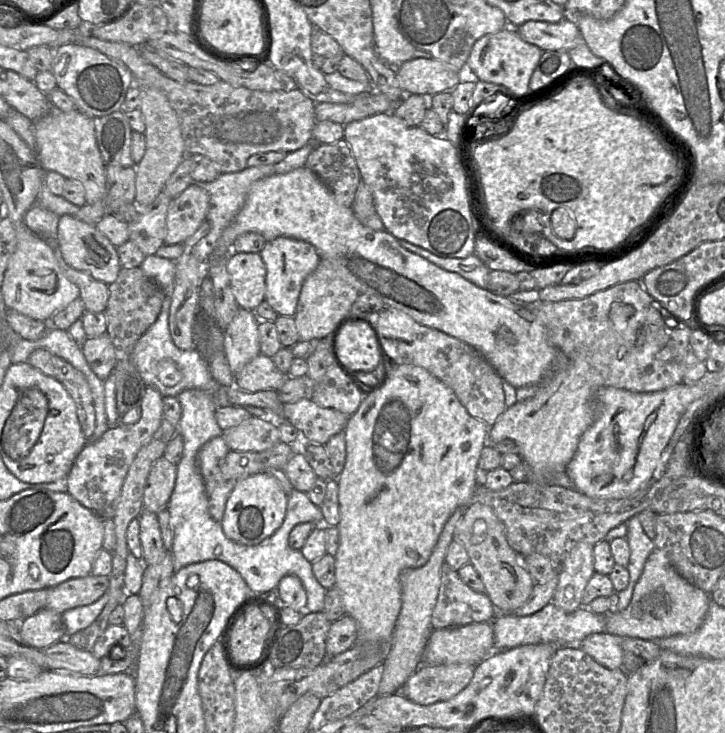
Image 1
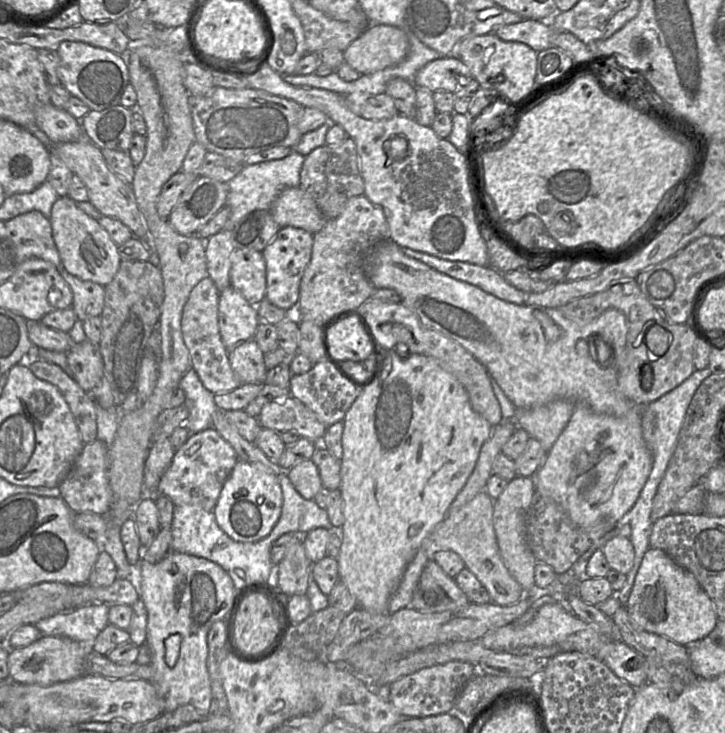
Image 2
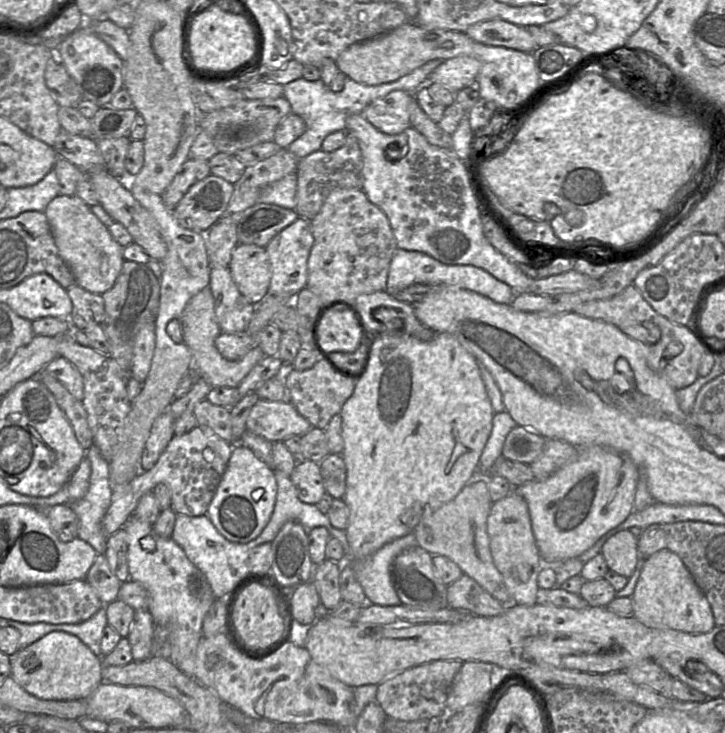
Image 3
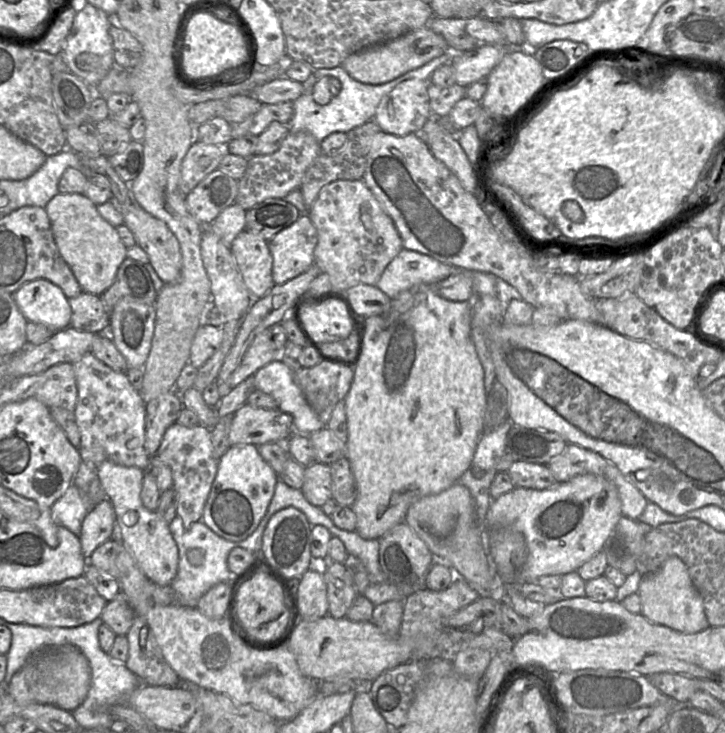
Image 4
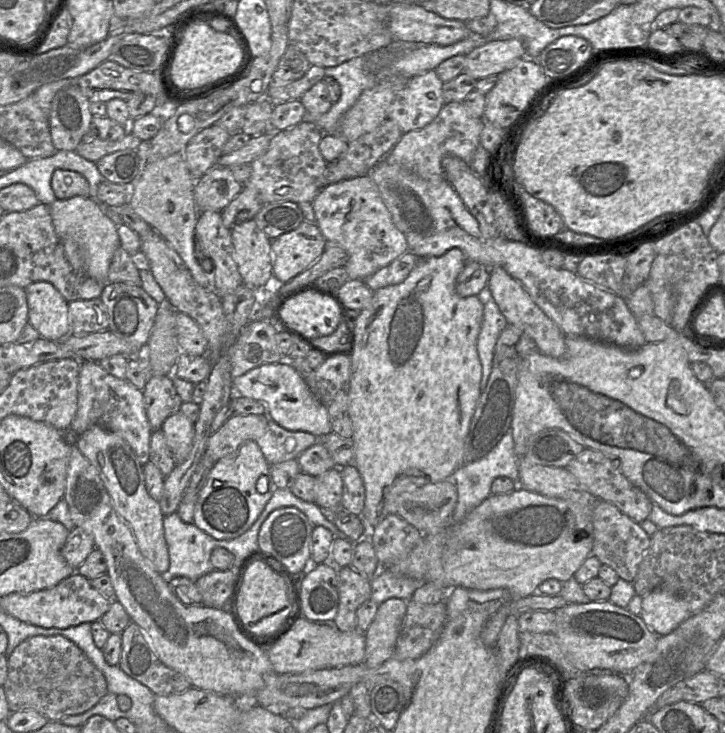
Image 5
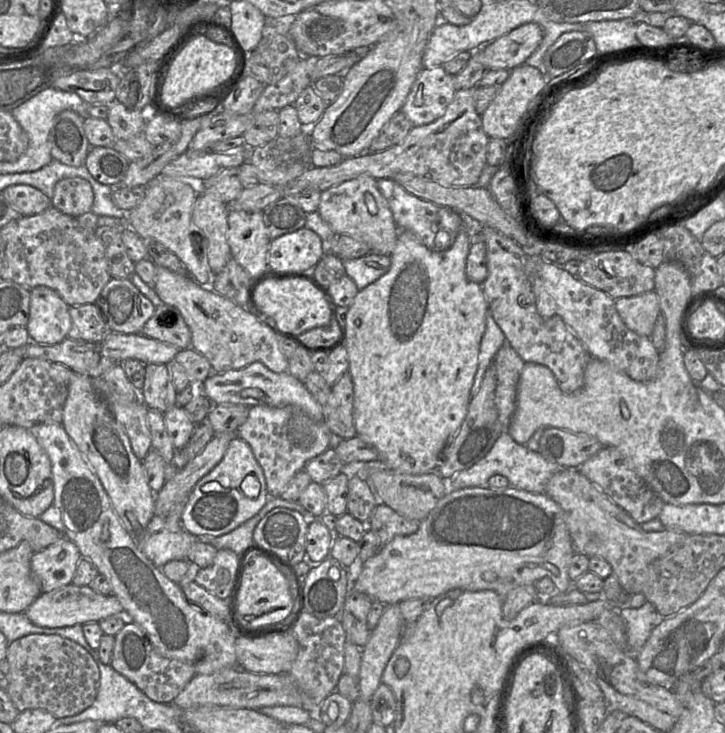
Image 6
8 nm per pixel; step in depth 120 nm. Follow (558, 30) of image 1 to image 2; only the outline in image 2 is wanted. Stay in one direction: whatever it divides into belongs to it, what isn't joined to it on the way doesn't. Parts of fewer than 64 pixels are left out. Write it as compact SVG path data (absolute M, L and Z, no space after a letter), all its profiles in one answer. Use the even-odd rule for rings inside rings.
M523 19L517 23L501 25L492 33L501 40L521 42L540 52L552 47L551 36L555 31L549 21Z

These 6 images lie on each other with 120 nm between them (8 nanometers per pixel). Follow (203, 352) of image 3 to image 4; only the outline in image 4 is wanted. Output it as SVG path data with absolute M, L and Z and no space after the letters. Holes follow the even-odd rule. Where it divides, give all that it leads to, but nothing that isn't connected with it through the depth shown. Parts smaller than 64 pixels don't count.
M268 329L257 334L246 350L239 366L229 377L230 388L234 388L249 376L254 375L258 369L277 358L278 355L279 353L268 336Z

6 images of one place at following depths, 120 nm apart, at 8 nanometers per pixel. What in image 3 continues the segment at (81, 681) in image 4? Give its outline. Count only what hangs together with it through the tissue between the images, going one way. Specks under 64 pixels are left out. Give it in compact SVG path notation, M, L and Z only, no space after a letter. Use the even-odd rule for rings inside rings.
M62 631L43 636L11 657L11 677L43 700L85 700L103 682L102 661L78 637Z

